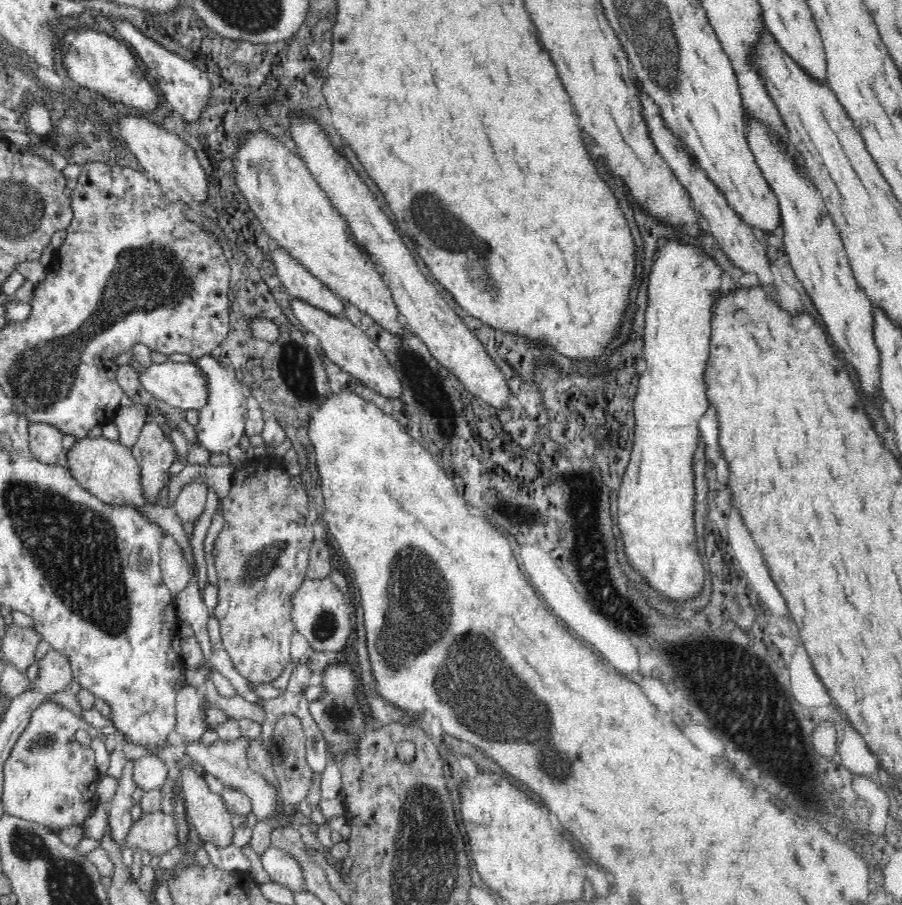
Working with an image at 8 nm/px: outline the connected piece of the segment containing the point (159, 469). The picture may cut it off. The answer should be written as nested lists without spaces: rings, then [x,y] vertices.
[[[158,419],[145,423],[139,432],[138,441],[131,449],[141,468],[143,497],[150,504],[156,504],[156,500],[159,500],[162,487],[168,481],[168,470],[177,460],[174,444],[164,435],[161,425]]]

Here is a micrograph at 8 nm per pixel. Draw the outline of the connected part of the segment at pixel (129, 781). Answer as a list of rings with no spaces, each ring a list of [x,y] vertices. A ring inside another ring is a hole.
[[[126,761],[118,781],[118,790],[111,804],[107,805],[108,825],[110,825],[113,840],[117,842],[118,850],[126,847],[126,836],[133,824],[131,810],[136,803],[133,798],[136,790],[137,785],[133,780],[133,761]]]

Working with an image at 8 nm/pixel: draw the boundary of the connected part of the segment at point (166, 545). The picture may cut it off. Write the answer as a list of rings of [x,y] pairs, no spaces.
[[[163,534],[159,557],[162,583],[173,597],[179,596],[186,589],[191,574],[181,547],[170,534]]]

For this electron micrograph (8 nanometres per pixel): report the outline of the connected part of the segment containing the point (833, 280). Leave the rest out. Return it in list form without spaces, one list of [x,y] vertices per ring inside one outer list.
[[[746,116],[746,131],[749,147],[764,178],[778,199],[783,230],[783,247],[791,267],[812,304],[818,310],[830,342],[852,364],[860,376],[862,390],[876,400],[874,406],[882,406],[880,400],[881,378],[878,378],[878,362],[881,362],[877,338],[874,337],[874,305],[859,287],[851,270],[846,249],[838,229],[834,226],[826,203],[818,187],[795,166],[791,156],[775,144],[773,138],[755,120]]]

